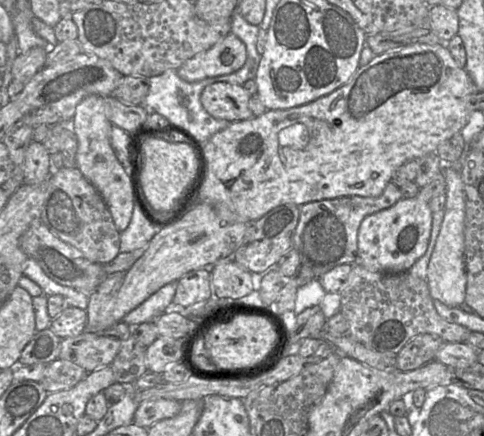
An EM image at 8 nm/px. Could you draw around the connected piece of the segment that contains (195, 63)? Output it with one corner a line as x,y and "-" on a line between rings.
229,33
210,49
184,62
177,73
187,82
196,82
236,72
243,67
246,58
245,44
236,35

